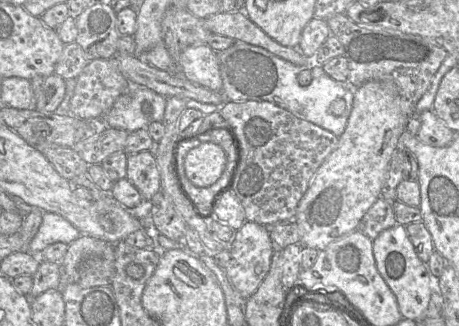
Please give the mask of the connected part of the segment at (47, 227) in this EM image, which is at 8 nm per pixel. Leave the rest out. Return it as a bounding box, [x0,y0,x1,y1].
[26,212,81,255]

